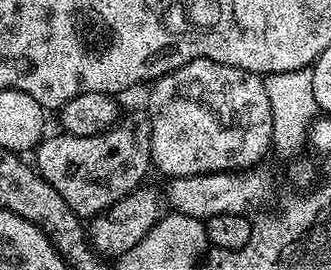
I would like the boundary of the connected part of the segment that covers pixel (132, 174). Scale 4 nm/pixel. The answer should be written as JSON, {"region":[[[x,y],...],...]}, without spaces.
{"region":[[[126,117],[117,120],[112,128],[98,135],[70,135],[60,131],[57,132],[57,137],[45,136],[34,150],[36,156],[34,165],[40,176],[46,183],[50,183],[50,187],[54,187],[54,191],[58,191],[58,195],[62,195],[62,199],[66,199],[68,206],[81,219],[97,217],[114,203],[118,203],[134,190],[141,188],[145,184],[144,176],[147,175],[148,169],[150,173],[153,168],[152,129],[148,126],[147,120],[135,121],[132,117]]]}

